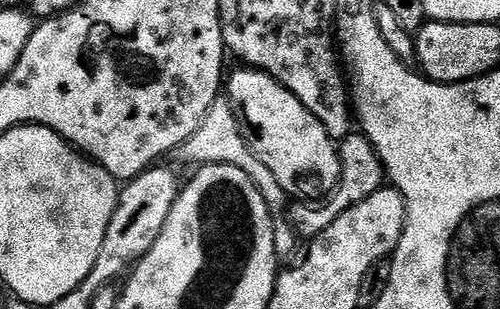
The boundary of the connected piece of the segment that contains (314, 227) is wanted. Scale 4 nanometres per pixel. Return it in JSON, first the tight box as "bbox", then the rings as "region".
{"bbox":[286,132,385,240],"region":[[[362,132],[347,134],[345,138],[339,139],[338,149],[340,152],[340,185],[336,187],[330,201],[324,204],[329,204],[329,206],[324,206],[321,210],[289,209],[287,211],[286,220],[291,224],[297,239],[311,240],[316,238],[326,228],[330,228],[330,224],[334,224],[334,220],[338,216],[342,216],[342,212],[346,212],[351,206],[357,206],[359,202],[366,200],[366,196],[374,196],[374,192],[378,192],[385,185],[384,166],[380,162],[374,144],[370,144],[366,135]]]}

